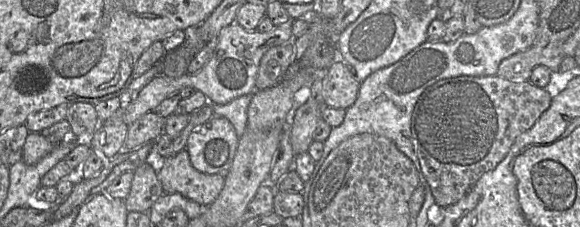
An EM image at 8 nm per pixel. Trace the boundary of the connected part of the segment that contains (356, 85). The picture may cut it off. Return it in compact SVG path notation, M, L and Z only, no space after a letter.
M334 62L323 78L323 97L326 106L347 109L358 97L361 82L344 62Z

